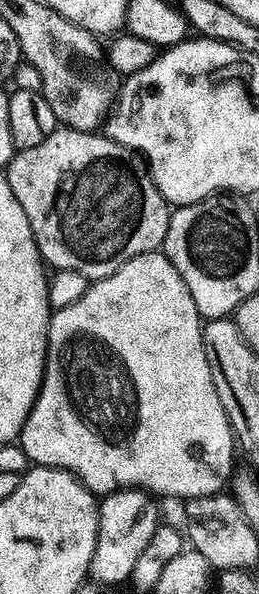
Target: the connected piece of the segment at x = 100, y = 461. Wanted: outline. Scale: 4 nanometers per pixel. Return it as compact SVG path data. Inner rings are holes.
M160 249L135 256L127 260L115 272L105 278L96 279L75 300L75 304L67 304L67 308L53 310L49 320L49 354L45 358L45 376L41 381L41 391L27 420L21 430L19 445L29 458L30 463L38 466L54 466L57 470L68 470L94 495L112 494L114 490L140 488L150 495L166 494L169 498L202 498L222 493L230 485L235 473L233 466L233 426L229 423L229 414L221 403L222 391L215 388L213 373L205 351L203 319L195 308L195 300L191 300L191 292L187 284L183 284L183 276L171 264L171 260Z

